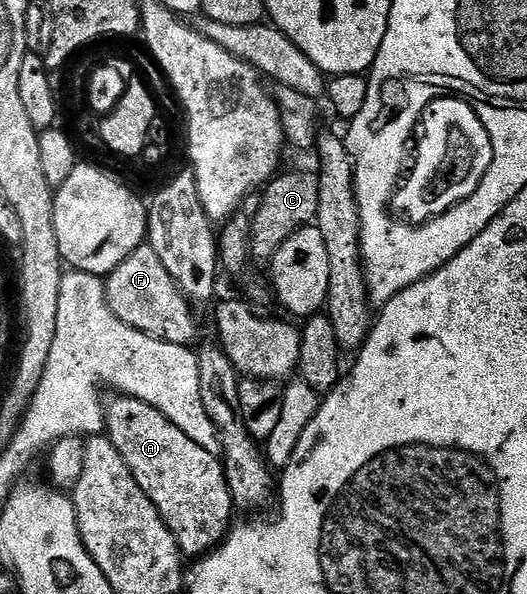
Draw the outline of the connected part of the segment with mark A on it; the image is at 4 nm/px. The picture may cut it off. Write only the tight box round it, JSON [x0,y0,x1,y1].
[104,395,236,559]

